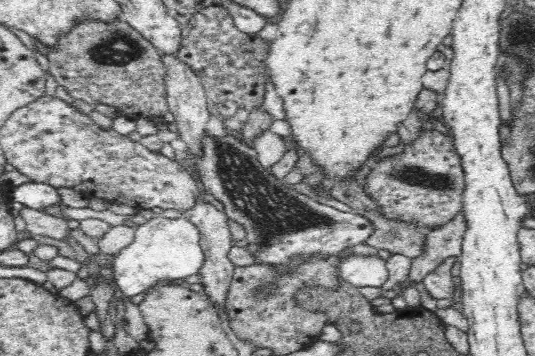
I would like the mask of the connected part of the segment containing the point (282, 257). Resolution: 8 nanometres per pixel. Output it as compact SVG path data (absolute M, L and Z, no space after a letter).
M204 132L200 140L200 152L189 155L188 164L193 170L199 182L202 182L203 192L209 200L222 203L222 212L228 220L233 220L236 224L243 226L247 246L244 249L252 253L254 263L258 265L268 265L274 269L276 278L260 284L258 291L267 295L277 289L277 276L295 273L295 270L304 263L312 259L326 259L338 257L339 254L348 247L365 242L372 234L372 223L366 217L358 213L348 213L337 210L334 207L320 203L308 195L300 192L296 184L289 188L283 179L277 179L263 164L260 164L258 153L253 146L248 146L242 138L228 132L224 136L214 137L210 133Z

